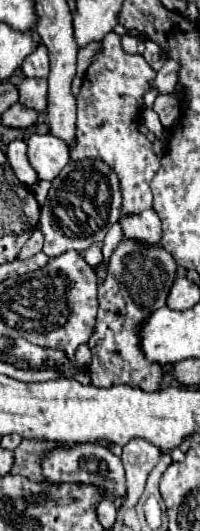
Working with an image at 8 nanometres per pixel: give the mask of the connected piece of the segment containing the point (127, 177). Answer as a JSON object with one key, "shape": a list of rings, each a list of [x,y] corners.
{"shape":[[[109,33],[103,37],[103,51],[95,55],[95,61],[87,69],[83,77],[81,91],[77,95],[77,133],[75,133],[75,145],[71,147],[71,159],[103,159],[113,167],[113,171],[119,175],[121,181],[121,193],[123,193],[123,215],[139,213],[143,209],[151,207],[151,181],[159,169],[159,159],[155,157],[151,149],[151,141],[137,131],[137,117],[143,95],[149,91],[149,83],[155,77],[155,71],[151,65],[143,59],[143,55],[129,55],[121,49],[121,37],[115,33]]]}

